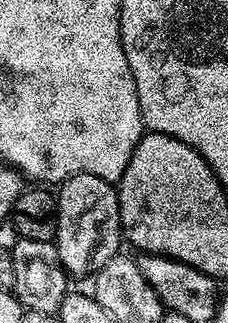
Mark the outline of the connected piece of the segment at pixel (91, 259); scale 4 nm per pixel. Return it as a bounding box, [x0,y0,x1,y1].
[54,175,121,278]

